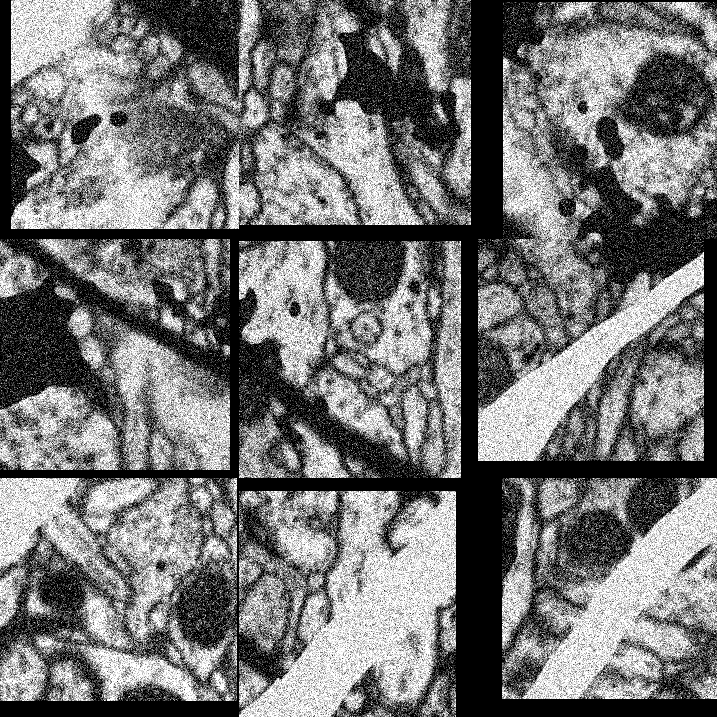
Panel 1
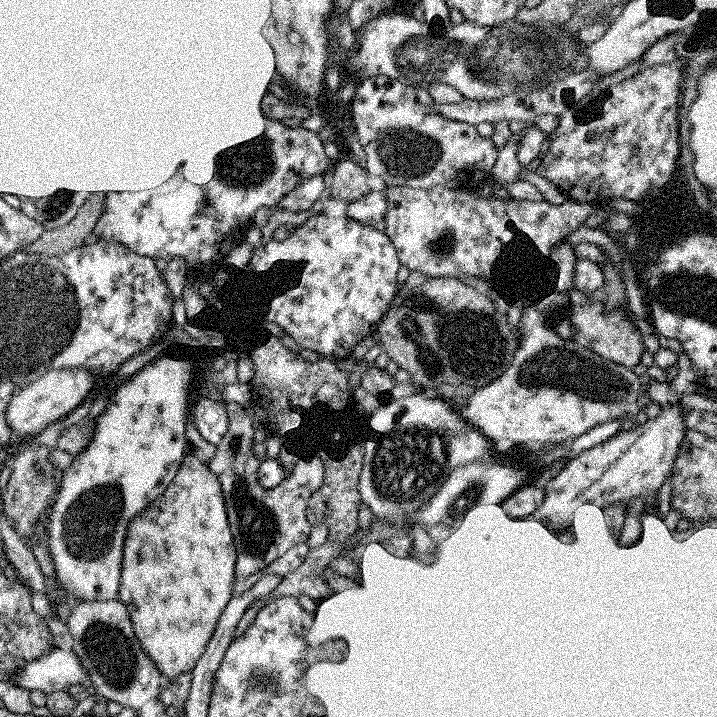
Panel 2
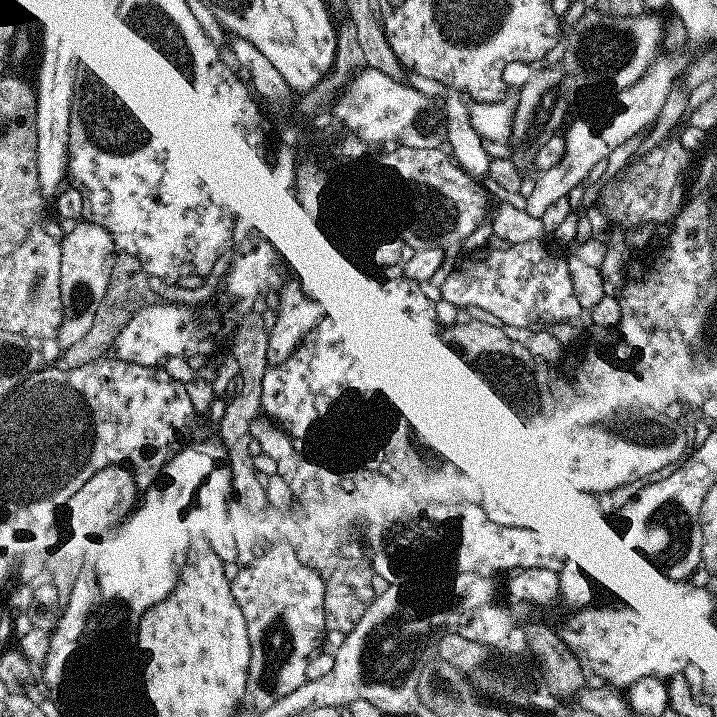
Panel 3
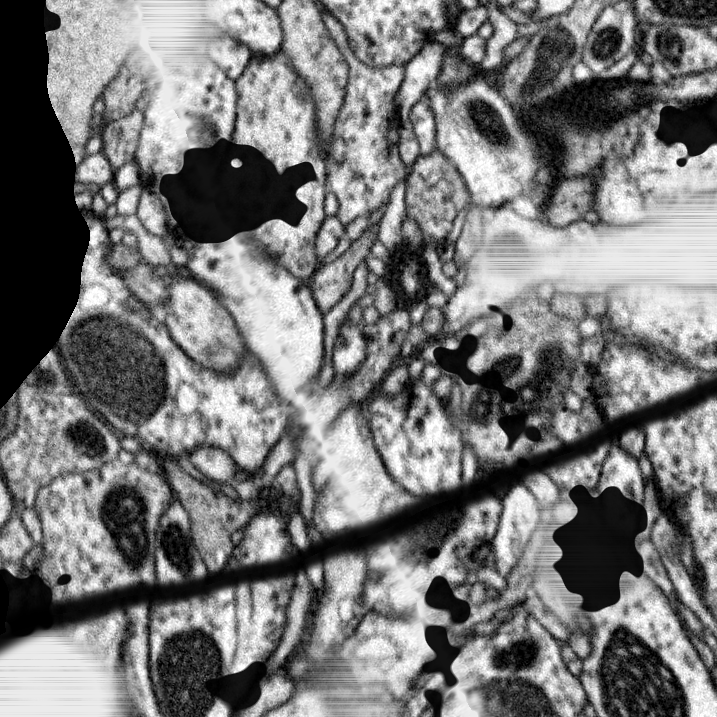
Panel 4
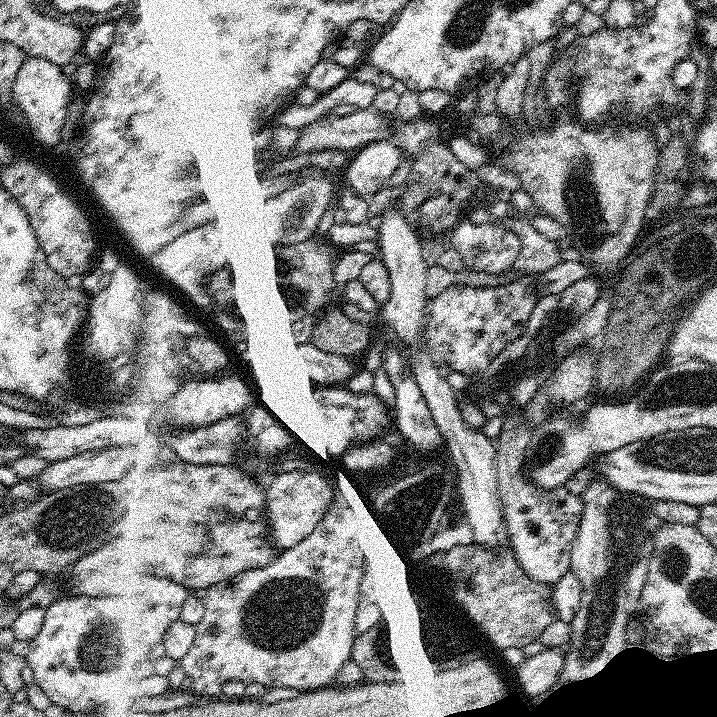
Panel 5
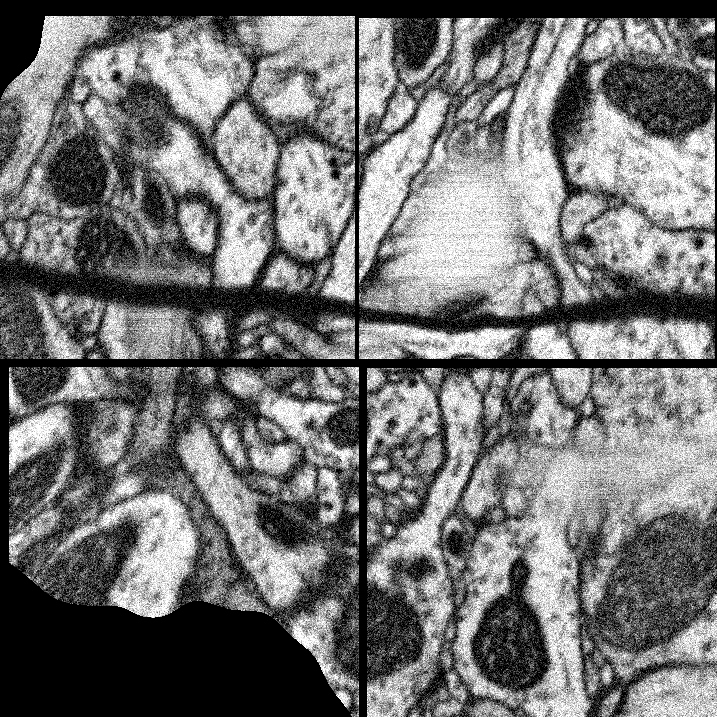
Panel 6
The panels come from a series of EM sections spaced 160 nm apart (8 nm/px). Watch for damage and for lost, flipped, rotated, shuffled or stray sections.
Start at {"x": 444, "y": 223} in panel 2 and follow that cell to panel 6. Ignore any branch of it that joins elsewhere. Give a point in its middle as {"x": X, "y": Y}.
{"x": 548, "y": 421}

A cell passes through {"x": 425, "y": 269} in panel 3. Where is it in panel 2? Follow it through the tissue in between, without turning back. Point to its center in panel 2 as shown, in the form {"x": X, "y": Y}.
{"x": 372, "y": 208}

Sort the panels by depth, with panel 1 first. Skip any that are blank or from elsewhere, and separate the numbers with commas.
1, 5, 6, 4, 3, 2

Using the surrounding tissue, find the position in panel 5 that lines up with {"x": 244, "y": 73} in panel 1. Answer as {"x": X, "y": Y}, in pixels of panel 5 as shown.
{"x": 606, "y": 242}

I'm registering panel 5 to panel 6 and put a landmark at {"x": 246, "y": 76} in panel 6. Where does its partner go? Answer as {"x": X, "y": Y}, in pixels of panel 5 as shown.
{"x": 227, "y": 576}

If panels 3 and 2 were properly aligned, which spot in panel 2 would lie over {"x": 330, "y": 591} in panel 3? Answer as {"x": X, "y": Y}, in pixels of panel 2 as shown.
{"x": 315, "y": 495}

